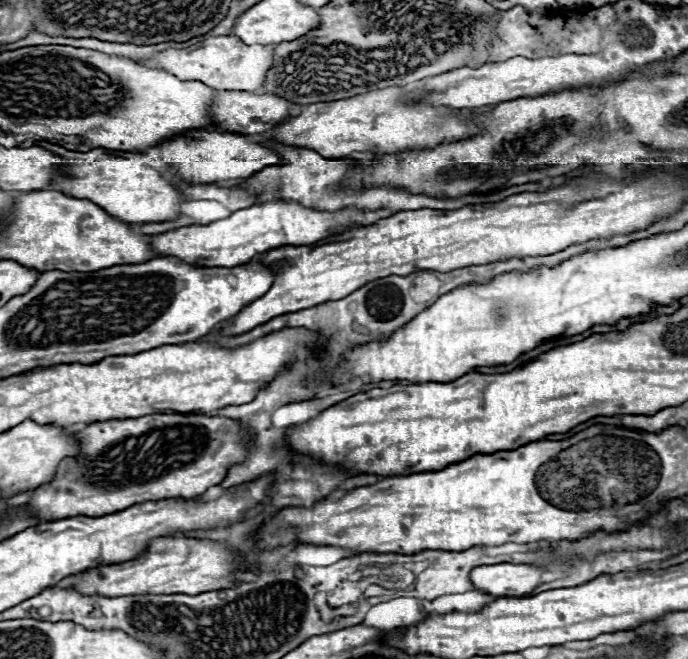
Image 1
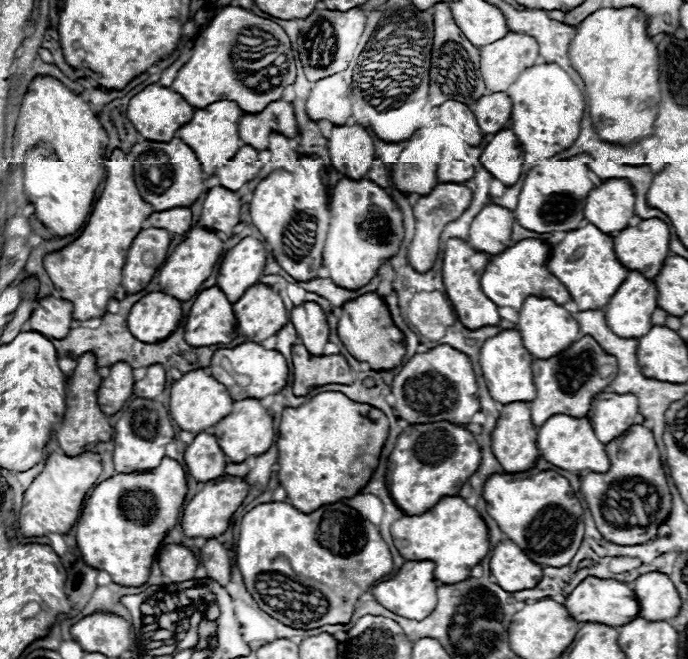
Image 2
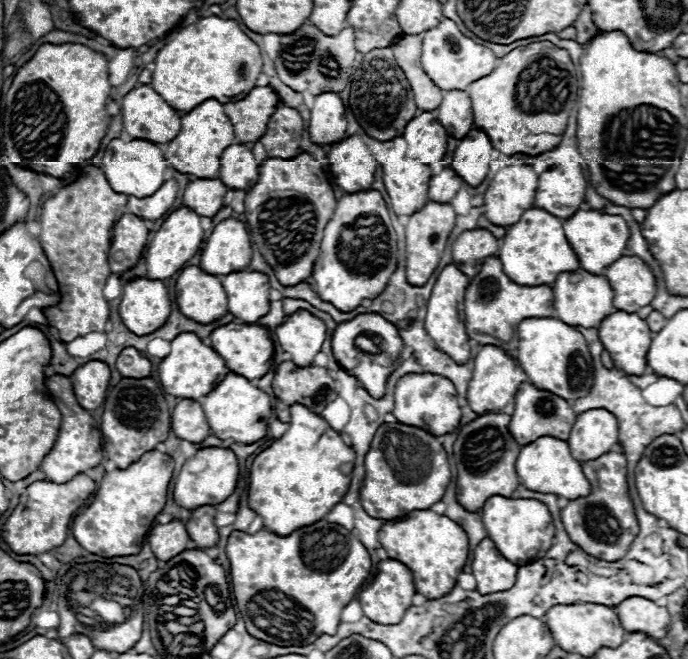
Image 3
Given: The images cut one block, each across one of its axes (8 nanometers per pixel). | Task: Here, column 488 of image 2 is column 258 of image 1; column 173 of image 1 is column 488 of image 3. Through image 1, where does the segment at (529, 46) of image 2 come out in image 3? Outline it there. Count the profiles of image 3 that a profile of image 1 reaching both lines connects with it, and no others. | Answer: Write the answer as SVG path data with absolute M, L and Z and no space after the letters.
M444 18L438 26L422 32L422 70L440 90L464 90L470 82L490 74L496 66L496 56L492 50L466 38L458 26Z

